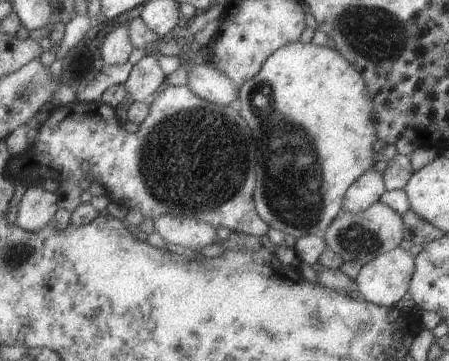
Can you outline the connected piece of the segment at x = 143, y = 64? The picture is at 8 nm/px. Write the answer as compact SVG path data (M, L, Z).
M146 55L132 65L129 76L123 83L126 90L125 97L129 97L131 102L144 102L165 79L154 57Z

